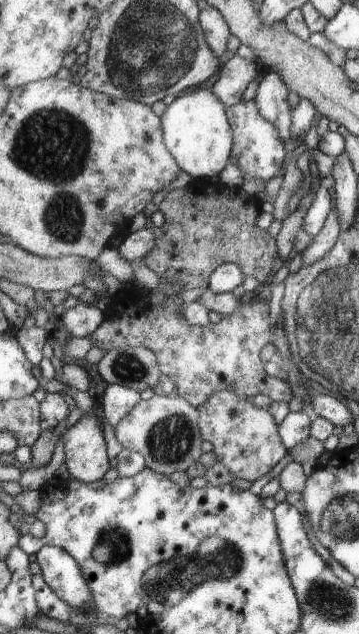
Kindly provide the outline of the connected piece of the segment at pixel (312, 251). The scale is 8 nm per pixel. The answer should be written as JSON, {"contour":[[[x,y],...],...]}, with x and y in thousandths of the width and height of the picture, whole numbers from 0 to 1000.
{"contour":[[[928,320],[922,336],[905,345],[905,355],[880,372],[869,374],[866,385],[838,399],[844,418],[866,418],[877,412],[889,412],[900,402],[911,402],[911,396],[933,386],[933,380],[939,380],[950,364],[950,355],[944,355],[944,345],[939,345],[939,333],[933,333],[933,320]]]}

